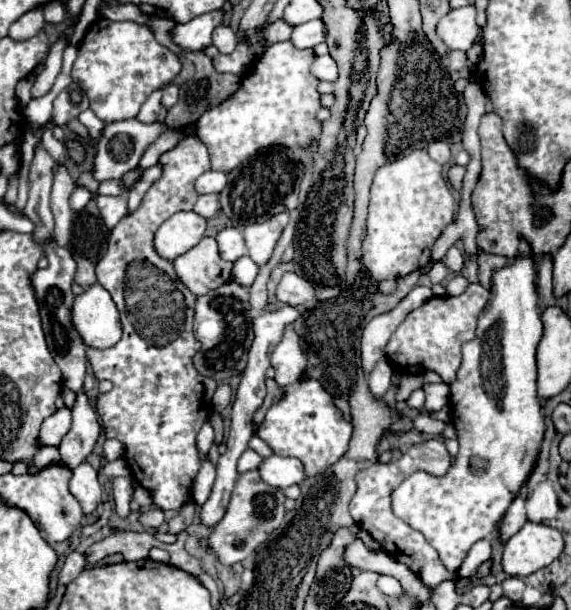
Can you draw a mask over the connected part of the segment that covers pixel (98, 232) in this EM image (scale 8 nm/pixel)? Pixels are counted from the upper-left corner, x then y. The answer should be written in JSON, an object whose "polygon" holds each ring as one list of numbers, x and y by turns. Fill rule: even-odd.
{"polygon":[[94,204,86,206,82,212,76,214,68,250,72,252,78,264,74,282,80,284,82,288,88,288,96,282,94,268,106,250,106,238,108,238,108,230,102,218,98,216]]}

